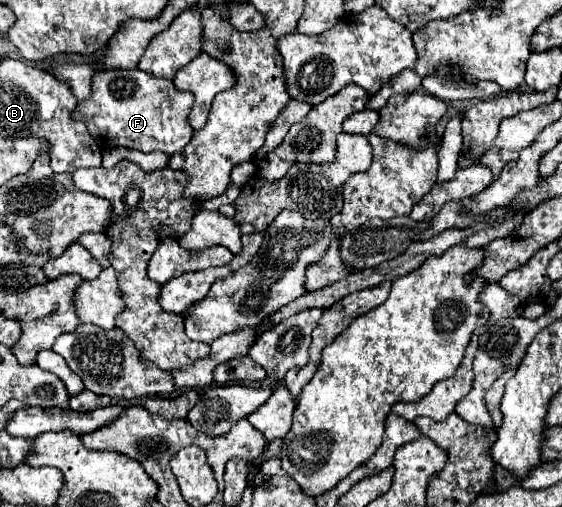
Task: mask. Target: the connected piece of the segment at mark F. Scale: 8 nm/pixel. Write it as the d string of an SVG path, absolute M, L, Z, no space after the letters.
M138 68L134 70L100 70L92 76L92 94L82 100L72 118L88 126L90 136L102 148L126 146L142 152L182 152L192 138L188 124L188 112L192 108L194 94L180 92L172 80L160 80Z

